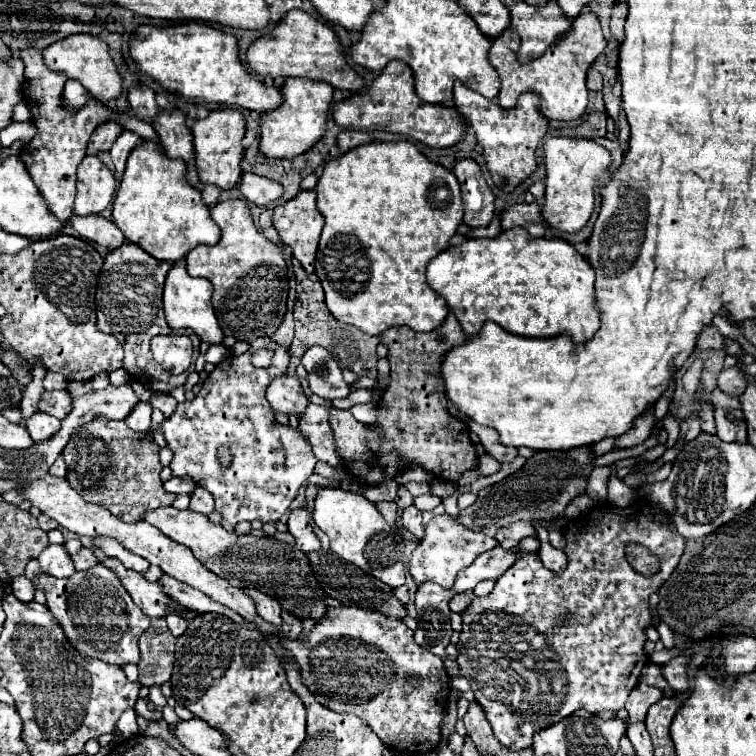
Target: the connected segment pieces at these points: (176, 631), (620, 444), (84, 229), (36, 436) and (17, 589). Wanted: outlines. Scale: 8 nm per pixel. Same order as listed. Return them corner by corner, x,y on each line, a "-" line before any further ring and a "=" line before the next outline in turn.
167,615
165,619
167,619
169,631
173,633
173,637
179,637
179,635
185,633
185,629
187,629
187,621
185,621
185,619
181,619
181,617
177,617
177,615
=
653,411
637,417
635,427
615,439
615,449
629,449
641,445
651,435
651,427
653,427
=
73,213
71,219
69,219
69,225
79,233
79,237
93,241
97,245
103,245
107,249
115,249
117,245
125,243
125,237
119,231
119,227
113,225
111,221
107,221
101,215
81,217
81,215
=
33,413
33,417
25,421
25,427
27,427
31,439
39,443
39,441
51,439
61,429
61,421
51,415
45,415
45,413
=
25,575
15,577
15,581
11,583
11,591
23,603
29,603
31,599
34,599
35,587

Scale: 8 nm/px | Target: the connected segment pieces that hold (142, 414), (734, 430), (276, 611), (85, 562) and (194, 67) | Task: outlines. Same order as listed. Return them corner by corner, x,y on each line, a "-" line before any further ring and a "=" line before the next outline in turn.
149,403
135,405
135,409
129,413
125,421
135,431
149,431
151,429
151,405
=
715,409
715,425
717,425
717,437
727,443
745,443
747,441
747,425
745,419
727,409
=
249,589
247,595
255,601
259,617
263,617
265,621
269,621
273,625
281,625
281,605
277,599
269,597
267,593
263,593
259,589
=
81,549
79,553
73,555
73,565
75,565
77,571
87,571
87,569
91,569
95,563
97,563
97,557
93,555
91,549
=
187,23
187,25
175,25
175,27
151,27
151,25
141,25
137,33
131,37
131,57
137,61
143,73
151,75
159,85
163,85
171,93
181,93
187,99
195,101
207,101
207,103
223,103
229,107
243,107
249,111
257,113
269,113
277,109
283,103
283,95
279,87
263,85
257,81
241,63
239,59
239,45
237,39
231,33
223,33
219,29
213,29
205,23

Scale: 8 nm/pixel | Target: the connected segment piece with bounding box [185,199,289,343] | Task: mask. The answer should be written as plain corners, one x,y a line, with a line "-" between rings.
243,199
219,201
211,207
211,217
221,227
221,241
213,247
197,245
191,249
185,257
187,271
193,277
205,277
213,283
211,301
225,335
247,343
257,337
271,337
285,315
289,291
287,263
279,247
257,231

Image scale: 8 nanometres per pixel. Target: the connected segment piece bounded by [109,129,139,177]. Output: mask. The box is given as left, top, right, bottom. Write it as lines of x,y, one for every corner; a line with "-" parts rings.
123,131
119,137
117,137
117,141
113,143
113,147
111,147
111,157
113,157
113,163
115,163
115,169
117,169
117,177
121,177
121,173
123,173
123,169
125,169
125,161
127,161
127,157
129,157
129,153
131,153
131,149
135,147
139,143
139,135
135,135
133,131

